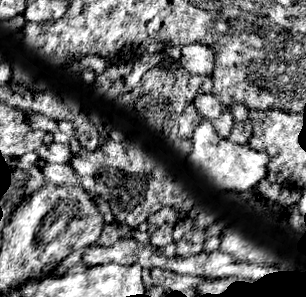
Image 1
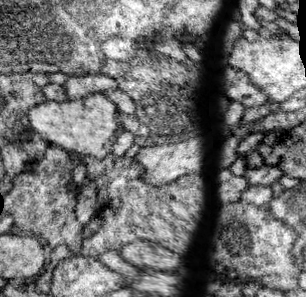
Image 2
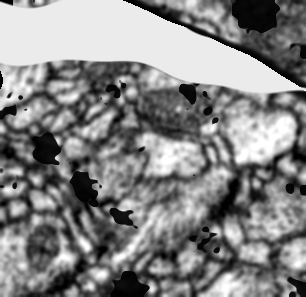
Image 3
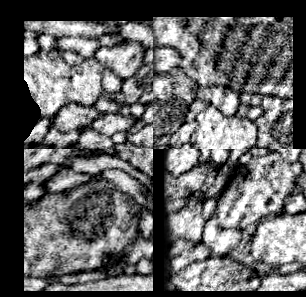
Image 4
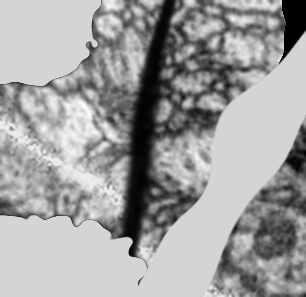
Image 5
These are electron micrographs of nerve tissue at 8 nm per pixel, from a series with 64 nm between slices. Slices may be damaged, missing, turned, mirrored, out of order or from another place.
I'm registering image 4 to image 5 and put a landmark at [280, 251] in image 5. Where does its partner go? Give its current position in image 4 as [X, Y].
[81, 226]

